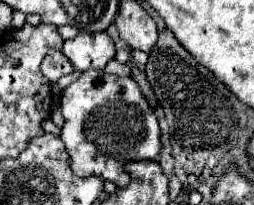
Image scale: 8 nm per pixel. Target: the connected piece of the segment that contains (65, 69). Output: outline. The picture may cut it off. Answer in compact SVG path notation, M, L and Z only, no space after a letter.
M60 51L48 53L48 57L44 57L44 61L42 61L42 73L44 73L44 77L48 77L50 83L56 83L60 77L70 75L72 71L74 71L72 63Z

